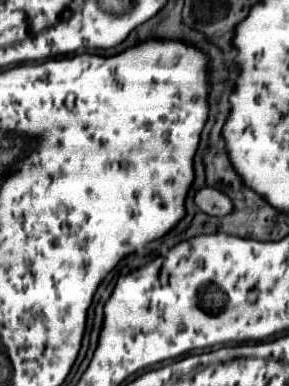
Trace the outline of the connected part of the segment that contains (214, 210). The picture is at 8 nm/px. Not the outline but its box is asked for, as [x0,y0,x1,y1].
[195,188,235,216]

